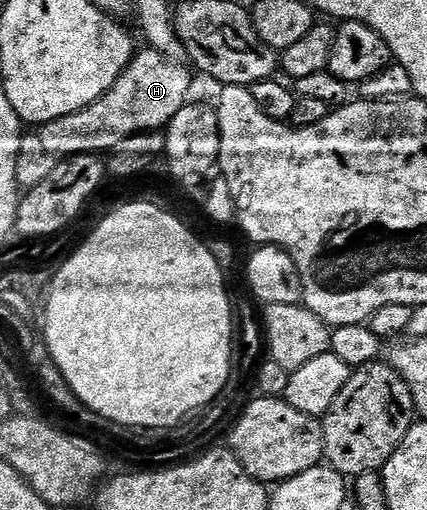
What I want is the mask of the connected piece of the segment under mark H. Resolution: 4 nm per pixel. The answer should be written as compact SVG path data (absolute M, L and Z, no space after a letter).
M153 50L139 51L130 65L95 104L84 110L56 118L52 122L27 131L22 137L20 154L16 162L19 189L34 190L53 177L56 166L72 156L109 153L124 138L140 131L152 132L167 127L182 105L191 99L191 69L175 57Z

